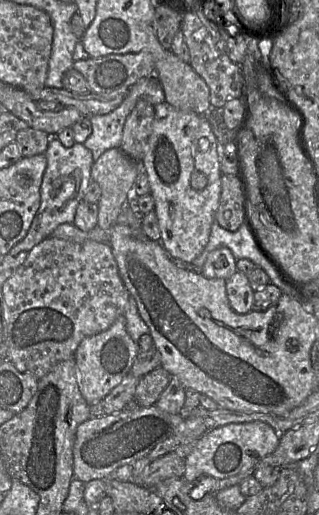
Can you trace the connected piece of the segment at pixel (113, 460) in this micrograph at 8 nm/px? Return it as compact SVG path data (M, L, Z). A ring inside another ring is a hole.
M152 405L86 420L76 430L73 446L74 477L84 483L111 477L117 468L133 465L137 460L148 456L157 444L175 433L184 417L182 414L166 413Z

